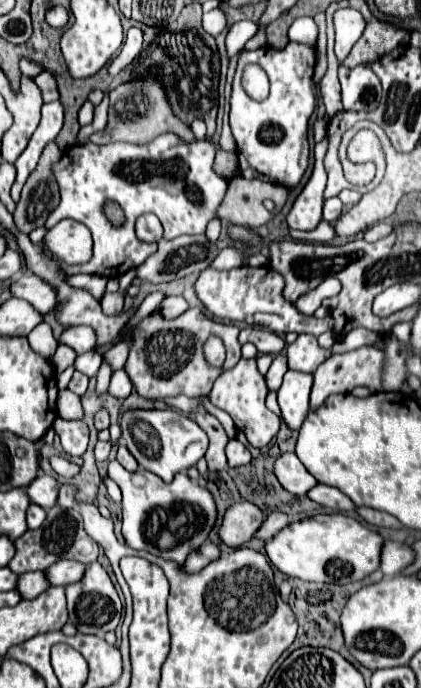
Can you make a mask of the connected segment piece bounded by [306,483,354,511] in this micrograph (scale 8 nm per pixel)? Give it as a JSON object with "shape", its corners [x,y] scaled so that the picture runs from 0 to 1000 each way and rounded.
{"shape":[[[755,702],[746,705],[732,717],[727,717],[746,731],[765,734],[765,737],[784,737],[789,743],[836,743],[841,734],[831,731],[831,725],[822,725],[822,719],[812,719],[812,714],[803,714],[798,708]]]}

